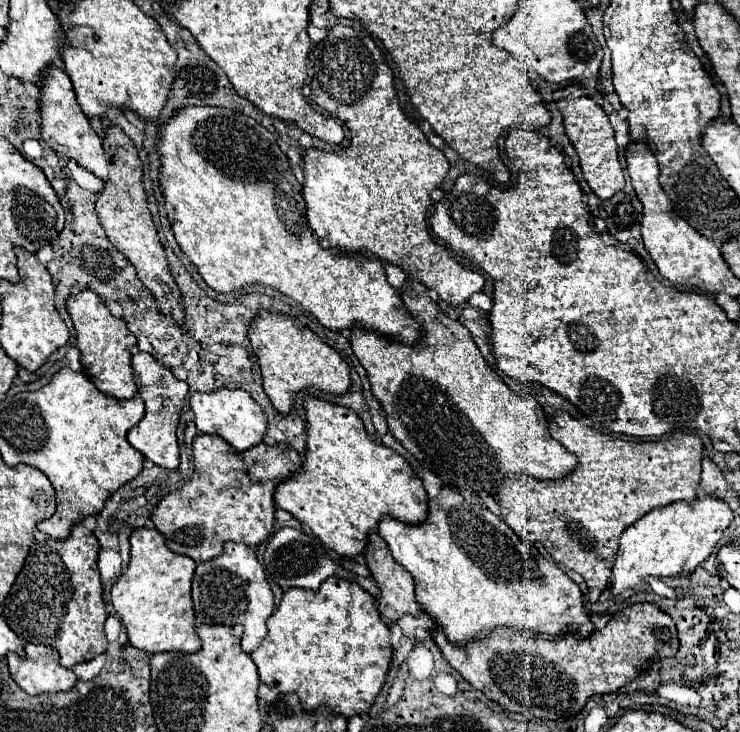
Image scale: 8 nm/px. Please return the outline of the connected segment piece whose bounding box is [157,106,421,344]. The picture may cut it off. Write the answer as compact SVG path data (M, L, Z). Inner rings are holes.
M185 106L159 126L159 136L159 184L163 188L171 230L175 232L181 250L197 266L197 272L213 290L229 294L247 284L263 284L297 300L331 330L361 324L395 340L405 340L405 344L415 344L419 340L421 328L405 310L399 292L387 284L381 260L365 258L363 254L351 256L325 250L319 244L305 218L301 184L291 174L287 156L281 152L267 128L237 110Z

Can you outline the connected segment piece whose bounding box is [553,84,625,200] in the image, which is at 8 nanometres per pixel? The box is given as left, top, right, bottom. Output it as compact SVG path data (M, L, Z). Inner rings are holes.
M569 85L565 88L558 89L553 93L553 99L557 102L561 114L563 114L563 122L565 122L565 132L571 140L571 144L575 146L579 158L581 158L581 170L583 176L587 180L587 184L591 186L591 190L601 198L611 198L615 192L619 192L625 186L625 176L623 176L623 168L619 164L619 148L615 144L613 138L613 128L609 124L607 114L603 112L603 108L585 97L587 94L579 85ZM569 99L569 100L561 100ZM578 99L579 100L576 100Z

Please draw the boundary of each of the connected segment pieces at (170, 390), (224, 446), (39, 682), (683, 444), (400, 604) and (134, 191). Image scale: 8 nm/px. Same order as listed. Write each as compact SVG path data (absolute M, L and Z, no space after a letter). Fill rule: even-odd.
M139 352L133 356L133 372L137 378L139 396L145 402L145 416L135 428L129 430L127 440L135 450L139 450L153 464L175 470L179 466L179 444L177 444L175 430L179 424L183 400L189 392L187 382L177 380L169 368L161 366L151 354L145 354L145 352Z
M211 434L193 438L193 478L179 490L169 492L153 510L153 524L165 536L167 548L205 562L221 554L225 542L243 542L259 546L273 530L275 488L285 476L301 468L301 454L291 446L257 446L237 452L225 440Z
M25 644L25 656L17 656L15 652L7 654L7 662L9 662L9 674L11 678L29 694L29 696L37 696L37 694L51 694L51 692L65 692L71 686L75 686L77 676L73 674L73 670L63 668L59 664L59 654L57 650L53 650L51 646L37 646L37 644Z
M557 410L549 416L549 432L579 460L577 472L565 480L539 480L529 474L509 474L499 486L495 500L501 516L509 528L513 528L523 540L541 542L555 562L577 570L589 588L589 600L597 602L611 578L611 568L617 556L619 538L627 526L645 516L649 510L671 504L675 500L695 500L697 486L701 480L701 458L703 444L697 434L673 434L669 438L633 442L613 434L603 434L575 420L567 410ZM595 486L603 486L603 492L593 492Z
M377 532L369 534L369 542L365 548L367 568L371 570L373 580L381 590L379 598L379 614L385 622L393 622L401 618L401 614L419 614L419 604L415 600L413 578L389 558L389 548Z
M107 124L103 144L109 160L109 176L95 200L95 208L97 208L95 212L99 216L99 222L107 238L113 242L113 246L121 250L127 256L127 260L135 266L139 280L157 298L161 312L173 316L177 324L183 324L185 316L183 316L183 306L179 302L179 290L167 268L165 248L159 242L151 212L147 208L147 194L143 190L143 180L141 180L143 170L141 170L141 160L137 156L137 148L129 140L129 136L115 124Z

